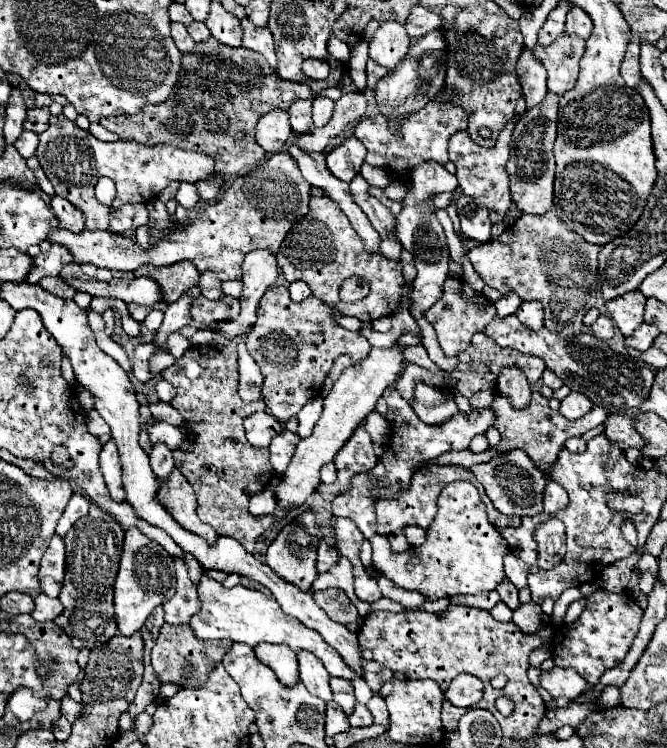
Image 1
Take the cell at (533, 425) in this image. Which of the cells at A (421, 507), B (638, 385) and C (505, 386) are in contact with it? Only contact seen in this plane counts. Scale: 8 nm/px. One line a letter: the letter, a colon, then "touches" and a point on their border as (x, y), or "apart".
A: touches (452, 464)
B: touches (602, 408)
C: touches (512, 402)

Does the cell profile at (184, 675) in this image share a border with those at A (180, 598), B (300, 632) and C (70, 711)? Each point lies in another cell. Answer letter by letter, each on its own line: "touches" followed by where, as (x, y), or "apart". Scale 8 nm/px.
A: touches (175, 624)
B: touches (208, 639)
C: apart

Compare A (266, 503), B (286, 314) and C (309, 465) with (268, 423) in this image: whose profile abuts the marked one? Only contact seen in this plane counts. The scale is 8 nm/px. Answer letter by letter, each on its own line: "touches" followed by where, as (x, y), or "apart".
A: apart
B: touches (274, 417)
C: apart

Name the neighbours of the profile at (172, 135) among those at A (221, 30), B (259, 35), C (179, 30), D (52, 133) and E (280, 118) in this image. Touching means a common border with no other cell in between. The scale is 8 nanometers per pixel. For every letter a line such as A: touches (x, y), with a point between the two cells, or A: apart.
A: touches (224, 43)
B: touches (261, 55)
C: touches (191, 50)
D: touches (173, 145)
E: touches (259, 120)

